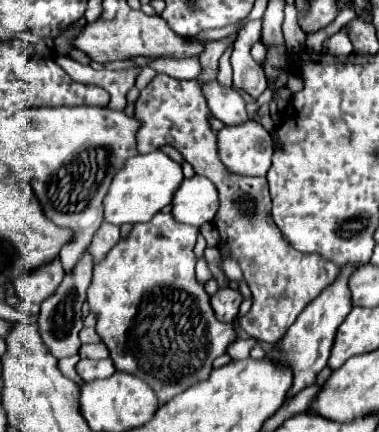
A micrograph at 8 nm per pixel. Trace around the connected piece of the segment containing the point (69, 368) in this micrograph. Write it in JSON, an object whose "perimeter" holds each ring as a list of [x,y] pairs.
{"perimeter":[[[70,356],[70,358],[64,358],[64,360],[60,360],[58,362],[58,368],[60,368],[60,372],[66,376],[66,378],[70,378],[70,380],[74,380],[76,384],[84,384],[84,380],[80,380],[80,376],[76,374],[76,362],[80,360],[80,356]]]}

